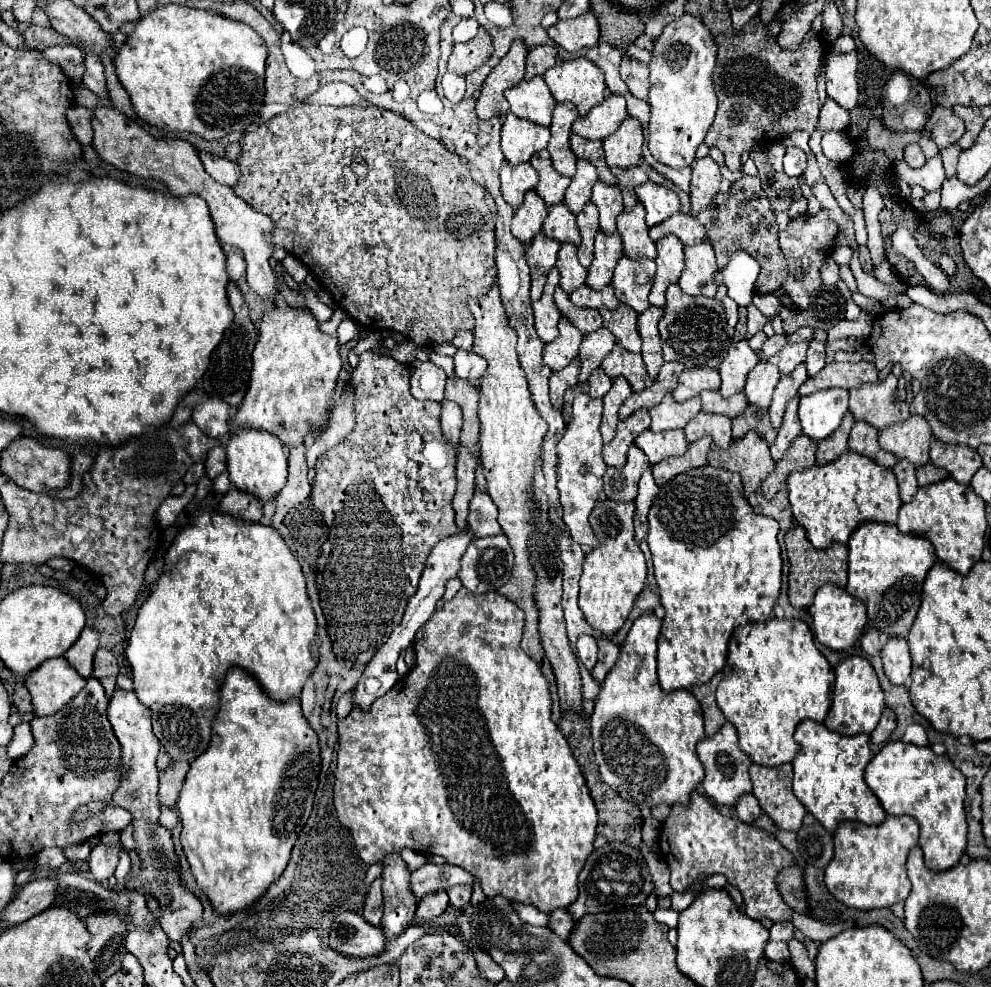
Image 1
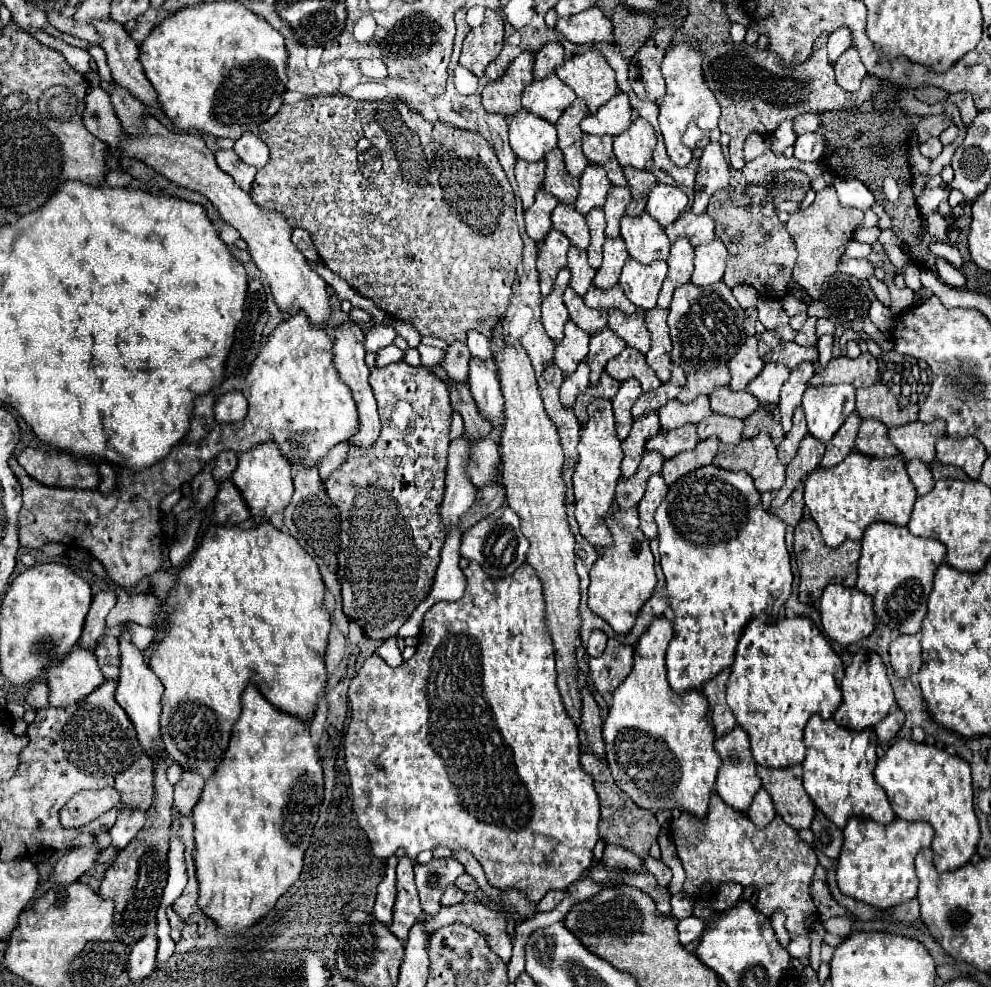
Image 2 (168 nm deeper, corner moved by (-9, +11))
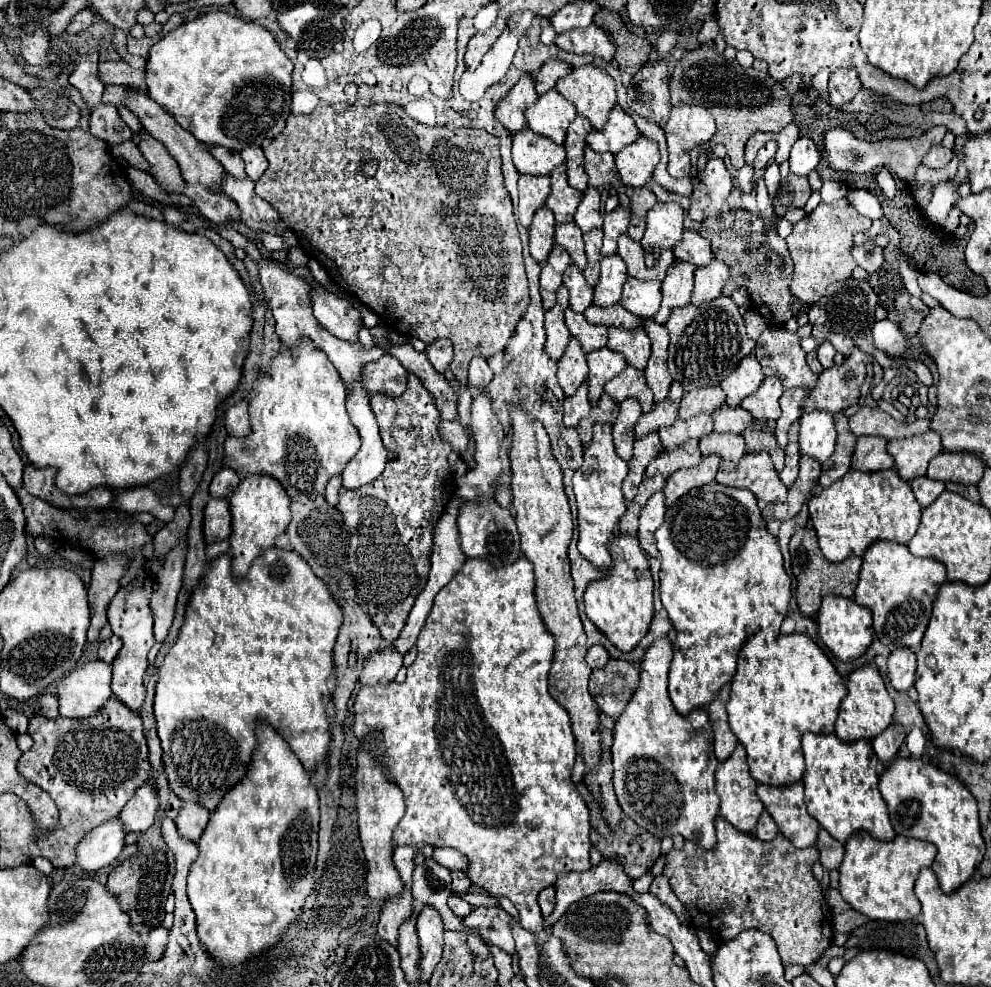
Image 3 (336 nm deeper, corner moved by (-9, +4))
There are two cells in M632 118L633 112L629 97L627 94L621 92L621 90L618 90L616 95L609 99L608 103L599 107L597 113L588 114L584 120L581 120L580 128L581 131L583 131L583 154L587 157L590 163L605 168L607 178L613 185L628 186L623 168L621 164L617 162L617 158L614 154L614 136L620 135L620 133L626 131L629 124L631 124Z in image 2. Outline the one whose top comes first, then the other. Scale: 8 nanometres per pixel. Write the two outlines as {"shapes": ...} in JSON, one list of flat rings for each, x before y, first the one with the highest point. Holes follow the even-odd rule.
{"shapes":[[[618,90,608,103,599,107,597,113,588,114,581,120,583,133,591,135,620,135,631,124,633,112,627,94]],[[583,133,582,151,590,163,605,168,611,184,628,186,623,168,614,154,614,136]]]}

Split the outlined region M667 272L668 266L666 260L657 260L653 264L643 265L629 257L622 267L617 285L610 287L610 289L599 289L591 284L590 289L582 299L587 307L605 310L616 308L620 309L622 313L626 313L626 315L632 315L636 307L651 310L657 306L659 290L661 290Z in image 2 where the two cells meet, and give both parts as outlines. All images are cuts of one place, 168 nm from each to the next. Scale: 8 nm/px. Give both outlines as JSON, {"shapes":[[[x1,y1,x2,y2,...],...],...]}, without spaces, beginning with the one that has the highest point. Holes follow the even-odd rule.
{"shapes":[[[629,257,622,267,618,284,633,305,651,310,657,306,659,290,667,272,666,260,657,260,653,264,643,265]],[[591,284,590,289,583,296,583,301,587,307,595,309,611,310,611,308,620,309,626,315,632,315,636,306,627,299,623,288,619,284,610,289,595,288]]]}

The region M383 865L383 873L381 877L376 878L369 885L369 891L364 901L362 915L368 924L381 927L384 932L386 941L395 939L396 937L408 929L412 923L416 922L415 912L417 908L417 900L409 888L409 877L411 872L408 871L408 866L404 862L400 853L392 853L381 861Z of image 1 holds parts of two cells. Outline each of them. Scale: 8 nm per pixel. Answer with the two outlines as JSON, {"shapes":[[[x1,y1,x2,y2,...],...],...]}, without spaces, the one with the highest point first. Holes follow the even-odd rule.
{"shapes":[[[392,853,381,861,383,891,383,916,381,929,386,941,396,937,416,922,417,900,409,888,411,872,400,853]],[[381,877,376,878,369,885,369,891,364,901,362,915,368,924,373,926,381,927,381,918,383,916,383,891,382,891]]]}

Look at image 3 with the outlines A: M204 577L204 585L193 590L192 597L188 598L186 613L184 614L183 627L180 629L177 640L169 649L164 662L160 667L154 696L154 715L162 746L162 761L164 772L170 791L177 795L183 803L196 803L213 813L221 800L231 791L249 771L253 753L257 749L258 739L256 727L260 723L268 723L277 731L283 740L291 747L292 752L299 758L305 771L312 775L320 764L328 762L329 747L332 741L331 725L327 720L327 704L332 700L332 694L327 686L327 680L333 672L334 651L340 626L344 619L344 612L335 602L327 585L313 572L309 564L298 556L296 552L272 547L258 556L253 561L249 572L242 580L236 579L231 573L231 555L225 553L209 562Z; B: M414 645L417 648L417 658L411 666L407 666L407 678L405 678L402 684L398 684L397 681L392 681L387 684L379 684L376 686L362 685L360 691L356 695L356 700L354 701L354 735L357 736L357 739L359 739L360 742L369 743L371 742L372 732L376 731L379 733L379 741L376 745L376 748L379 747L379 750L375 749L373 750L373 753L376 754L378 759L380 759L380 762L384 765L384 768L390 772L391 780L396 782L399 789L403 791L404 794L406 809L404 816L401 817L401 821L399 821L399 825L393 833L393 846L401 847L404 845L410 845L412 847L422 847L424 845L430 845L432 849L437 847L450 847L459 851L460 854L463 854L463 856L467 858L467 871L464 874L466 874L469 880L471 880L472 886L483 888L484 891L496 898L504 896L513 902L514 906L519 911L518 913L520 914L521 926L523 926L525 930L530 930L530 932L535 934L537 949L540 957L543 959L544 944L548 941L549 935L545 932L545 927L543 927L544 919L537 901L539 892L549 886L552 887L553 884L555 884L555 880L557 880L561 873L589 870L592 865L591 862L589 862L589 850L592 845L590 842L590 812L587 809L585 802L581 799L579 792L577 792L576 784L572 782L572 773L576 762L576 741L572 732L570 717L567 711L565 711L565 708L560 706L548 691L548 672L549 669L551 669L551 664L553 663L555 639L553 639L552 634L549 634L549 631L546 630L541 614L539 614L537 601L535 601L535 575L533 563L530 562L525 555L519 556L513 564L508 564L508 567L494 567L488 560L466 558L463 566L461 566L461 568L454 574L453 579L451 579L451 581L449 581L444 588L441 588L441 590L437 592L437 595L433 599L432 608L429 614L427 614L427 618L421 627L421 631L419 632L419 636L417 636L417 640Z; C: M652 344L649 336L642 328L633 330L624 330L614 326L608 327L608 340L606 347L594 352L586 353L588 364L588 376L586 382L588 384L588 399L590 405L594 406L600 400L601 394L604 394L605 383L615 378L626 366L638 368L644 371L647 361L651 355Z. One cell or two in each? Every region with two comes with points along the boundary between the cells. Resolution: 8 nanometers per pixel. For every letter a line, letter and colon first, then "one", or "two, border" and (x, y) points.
A: one
B: one
C: two, border (605, 347), (618, 351), (628, 364)

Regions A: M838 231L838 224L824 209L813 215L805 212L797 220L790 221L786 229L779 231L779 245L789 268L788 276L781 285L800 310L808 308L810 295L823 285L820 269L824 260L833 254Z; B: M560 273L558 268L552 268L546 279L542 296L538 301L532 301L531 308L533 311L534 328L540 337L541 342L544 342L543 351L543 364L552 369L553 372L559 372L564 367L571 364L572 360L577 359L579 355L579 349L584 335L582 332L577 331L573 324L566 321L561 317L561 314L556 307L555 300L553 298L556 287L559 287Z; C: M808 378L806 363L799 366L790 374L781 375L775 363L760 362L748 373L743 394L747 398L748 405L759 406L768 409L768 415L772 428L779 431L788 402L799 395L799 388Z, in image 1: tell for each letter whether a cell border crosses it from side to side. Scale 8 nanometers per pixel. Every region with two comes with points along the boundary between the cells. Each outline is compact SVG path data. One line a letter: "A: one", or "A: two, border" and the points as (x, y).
A: one
B: two, border (561, 317), (556, 324), (557, 336), (545, 344)
C: two, border (781, 375), (773, 390), (768, 408)

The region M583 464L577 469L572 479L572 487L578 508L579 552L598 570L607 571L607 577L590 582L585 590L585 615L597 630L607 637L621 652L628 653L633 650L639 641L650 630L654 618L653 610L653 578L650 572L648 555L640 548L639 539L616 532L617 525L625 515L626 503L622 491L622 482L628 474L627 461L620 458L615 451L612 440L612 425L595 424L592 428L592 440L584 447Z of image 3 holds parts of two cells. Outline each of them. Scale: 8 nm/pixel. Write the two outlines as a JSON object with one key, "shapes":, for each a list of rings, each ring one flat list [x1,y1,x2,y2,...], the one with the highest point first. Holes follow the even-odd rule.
{"shapes":[[[595,424,592,428,592,440,584,447,583,464,572,479,572,487,578,508,579,552,598,570,607,571,612,565,608,542,615,535,617,525,625,515,626,503,622,491,622,482,628,474,627,461,615,451,612,440,612,425]],[[615,532,608,542,612,565,607,577,590,582,585,590,585,615,597,630,607,637,621,652,633,650,650,630,654,618,653,578,648,555,640,548,639,539]]]}

